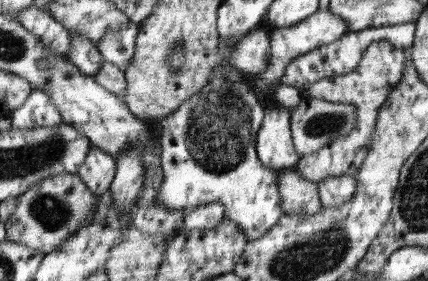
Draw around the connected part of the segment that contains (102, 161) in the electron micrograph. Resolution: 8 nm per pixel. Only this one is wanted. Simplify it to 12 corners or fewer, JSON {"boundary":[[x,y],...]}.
{"boundary":[[94,146],[76,174],[98,198],[116,179],[116,158]]}

